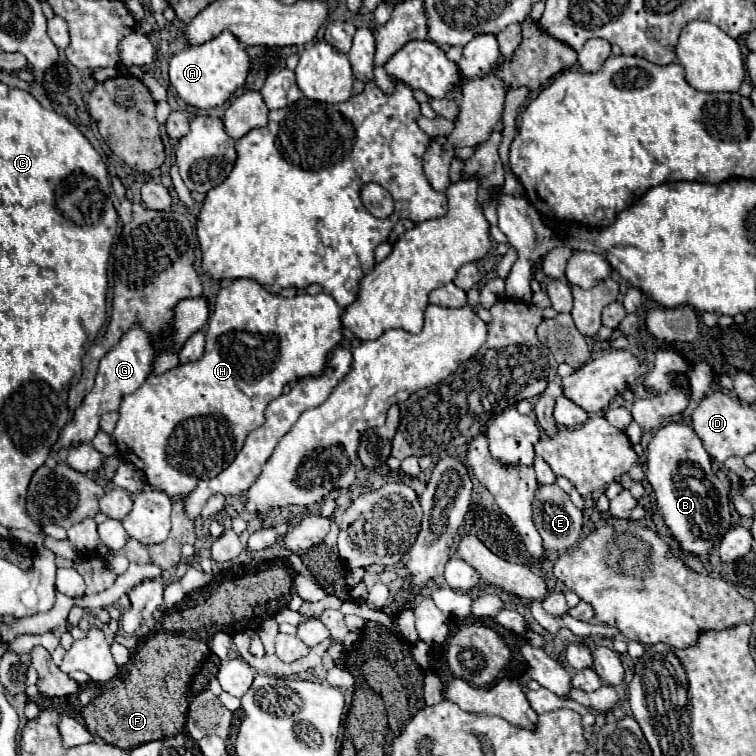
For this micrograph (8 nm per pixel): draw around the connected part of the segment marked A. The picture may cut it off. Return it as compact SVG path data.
M221 32L217 38L205 44L187 46L181 52L177 52L169 62L171 86L187 104L203 110L223 106L235 94L235 90L245 84L247 74L249 56L243 44L231 32Z

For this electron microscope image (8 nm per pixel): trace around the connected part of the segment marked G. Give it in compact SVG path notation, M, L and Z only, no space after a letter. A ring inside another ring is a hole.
M133 328L127 334L123 334L123 338L119 340L119 344L115 348L111 348L101 358L101 364L99 364L99 370L97 370L97 378L95 378L93 390L85 396L83 404L75 410L73 420L61 430L61 434L59 434L59 438L57 438L57 442L55 442L53 448L59 450L59 448L71 448L73 444L81 444L81 442L91 442L93 436L99 430L99 416L105 414L105 412L117 410L121 398L125 394L135 392L145 382L145 378L151 372L153 358L155 358L153 344L149 342L149 338L147 338L147 334L143 330Z

